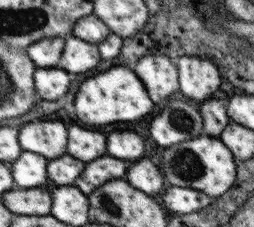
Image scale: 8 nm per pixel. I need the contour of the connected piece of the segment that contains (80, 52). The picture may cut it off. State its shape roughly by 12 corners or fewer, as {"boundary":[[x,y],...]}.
{"boundary":[[68,36],[58,67],[72,74],[100,62],[97,44]]}

